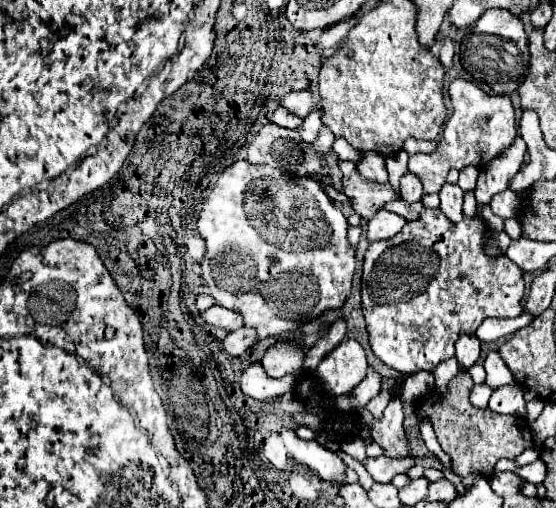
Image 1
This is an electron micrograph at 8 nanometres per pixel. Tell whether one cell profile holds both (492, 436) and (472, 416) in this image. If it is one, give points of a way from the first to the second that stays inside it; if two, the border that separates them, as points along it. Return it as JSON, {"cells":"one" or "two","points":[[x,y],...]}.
{"cells":"one","points":[[482,425]]}

